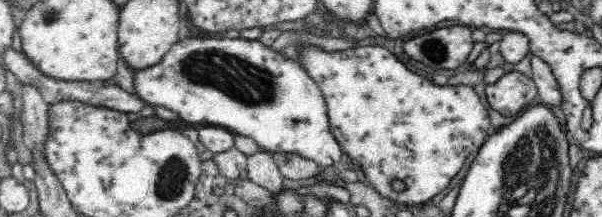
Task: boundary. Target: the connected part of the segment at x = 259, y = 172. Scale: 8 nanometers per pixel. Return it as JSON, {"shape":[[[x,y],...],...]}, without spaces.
{"shape":[[[263,151],[248,156],[247,162],[247,177],[250,181],[272,193],[284,190],[284,176],[270,152]]]}

